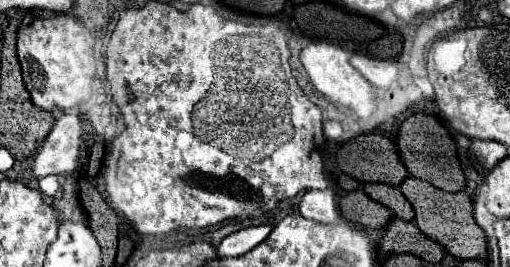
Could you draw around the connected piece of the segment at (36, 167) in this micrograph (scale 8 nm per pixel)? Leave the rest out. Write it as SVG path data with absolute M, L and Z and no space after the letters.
M62 114L44 140L42 150L34 156L32 176L44 178L48 174L64 174L76 168L80 152L82 124L76 114Z

